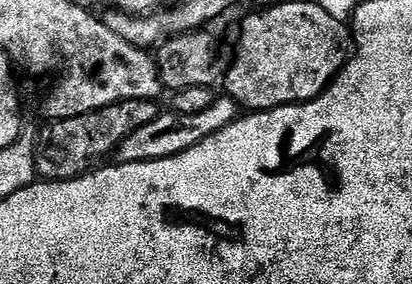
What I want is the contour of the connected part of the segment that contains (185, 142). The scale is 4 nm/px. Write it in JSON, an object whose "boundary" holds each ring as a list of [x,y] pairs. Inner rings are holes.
{"boundary":[[[228,94],[222,95],[222,97],[222,100],[221,97],[214,99],[211,107],[199,114],[184,116],[169,110],[166,111],[166,116],[165,113],[157,115],[155,122],[147,122],[147,126],[139,126],[139,130],[127,134],[116,145],[116,163],[134,164],[135,162],[147,162],[148,160],[162,160],[163,158],[171,158],[175,154],[183,154],[183,150],[191,150],[191,146],[203,142],[203,138],[223,130],[228,124],[238,119],[239,105],[237,101]]]}

